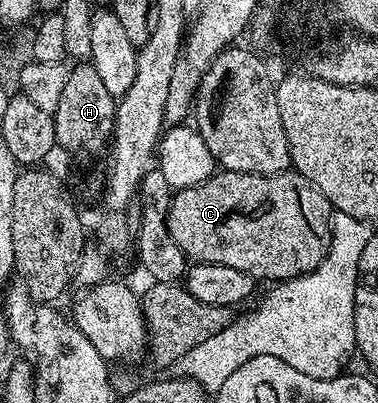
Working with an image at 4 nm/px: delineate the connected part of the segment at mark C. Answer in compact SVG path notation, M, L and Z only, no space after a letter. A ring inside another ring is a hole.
M218 171L206 181L171 196L166 227L176 247L194 263L220 263L236 267L259 282L281 283L291 277L311 273L330 250L332 206L326 196L299 173L287 171L272 175Z

